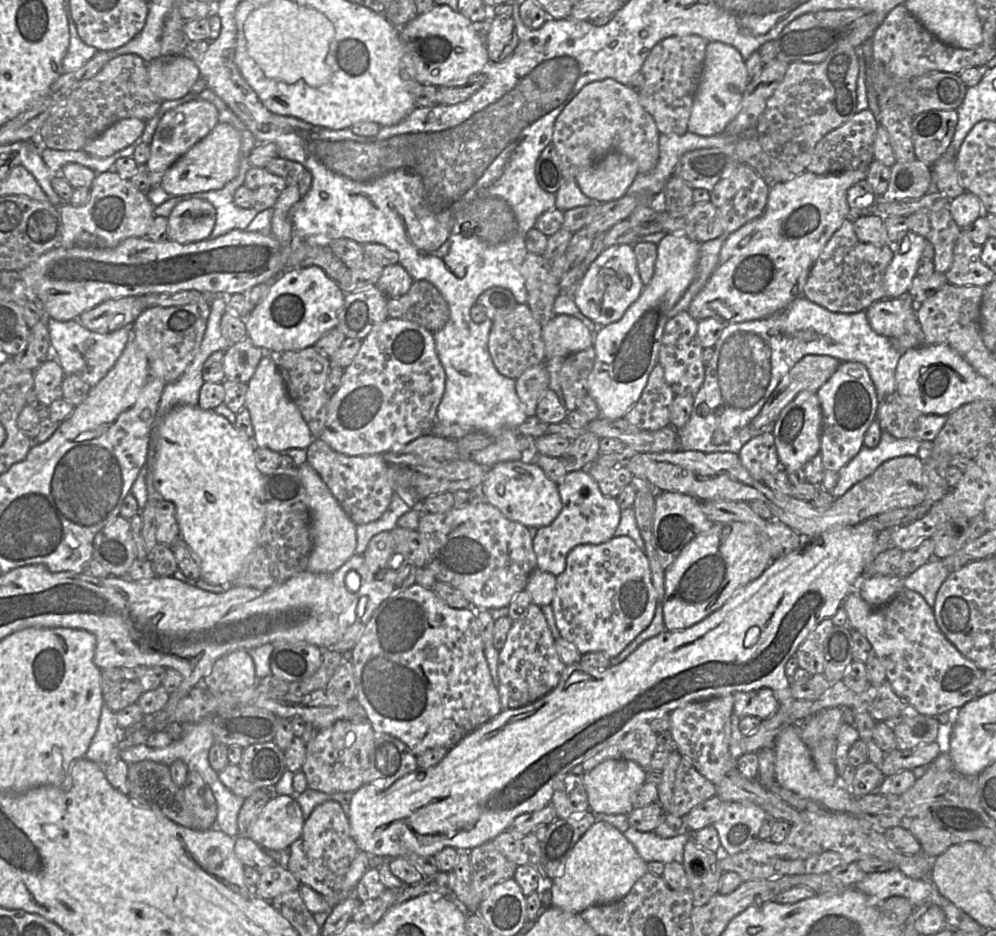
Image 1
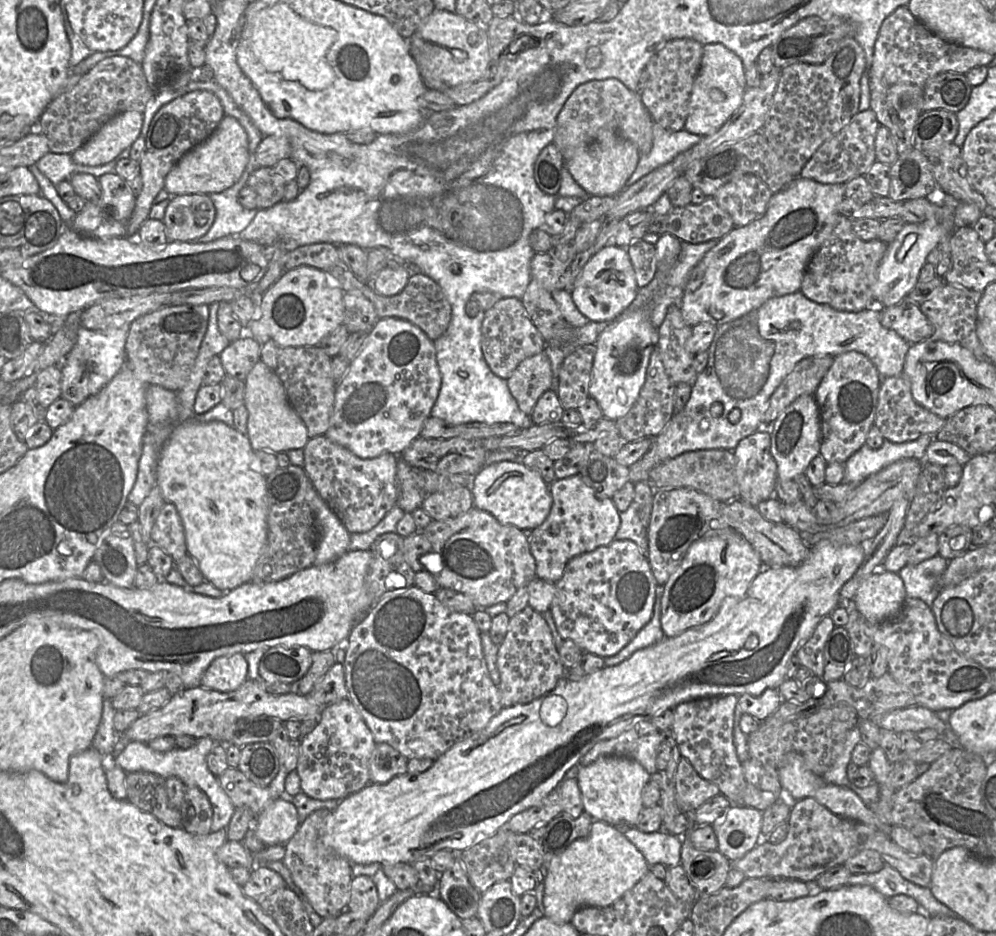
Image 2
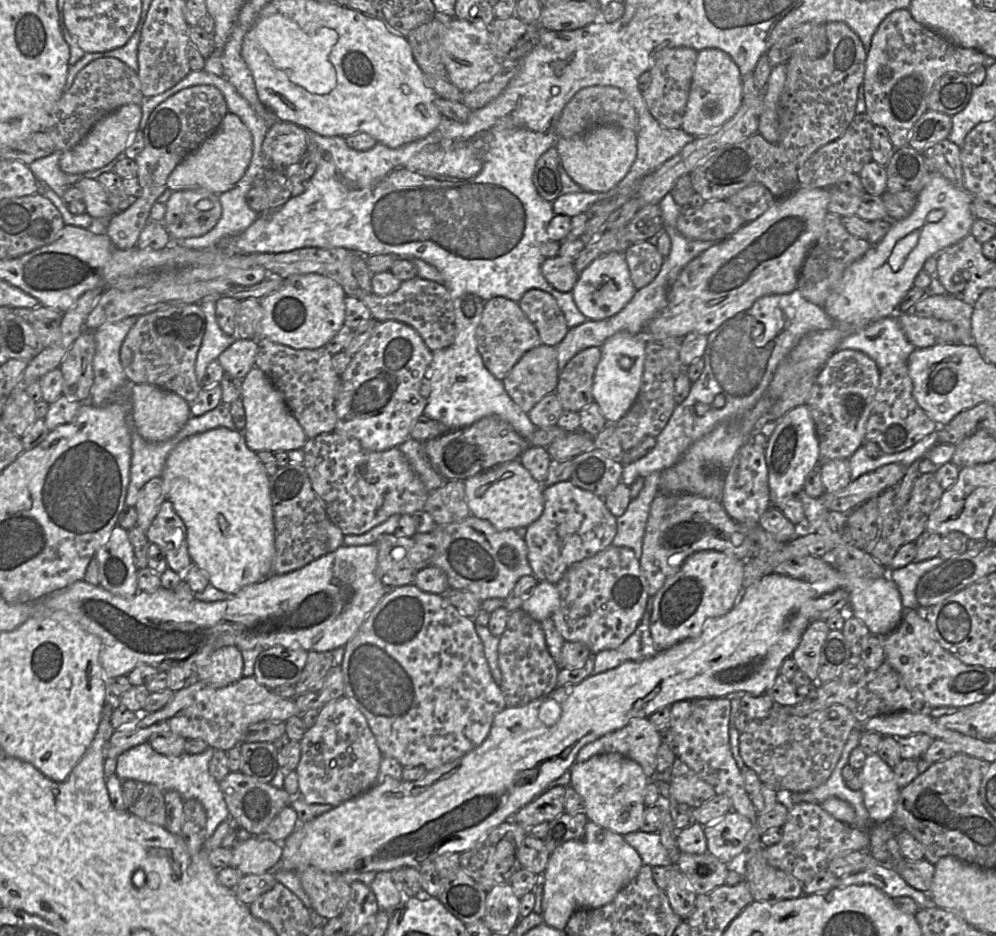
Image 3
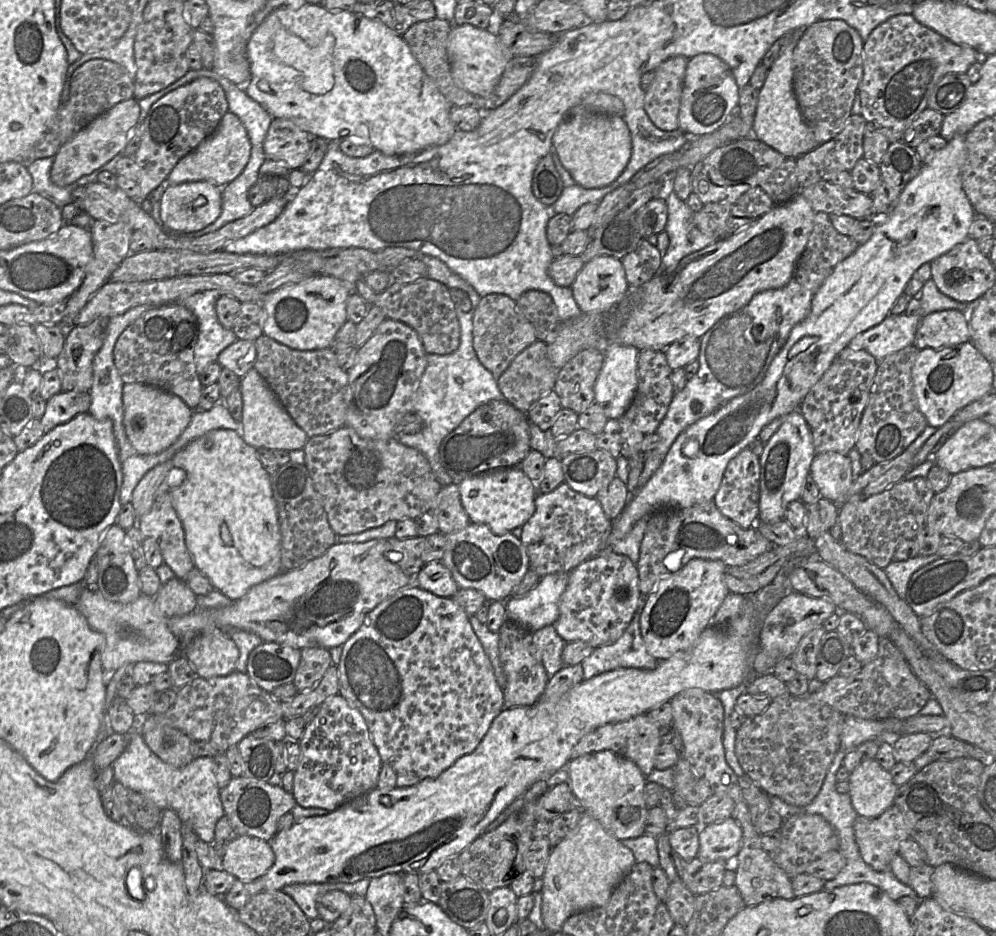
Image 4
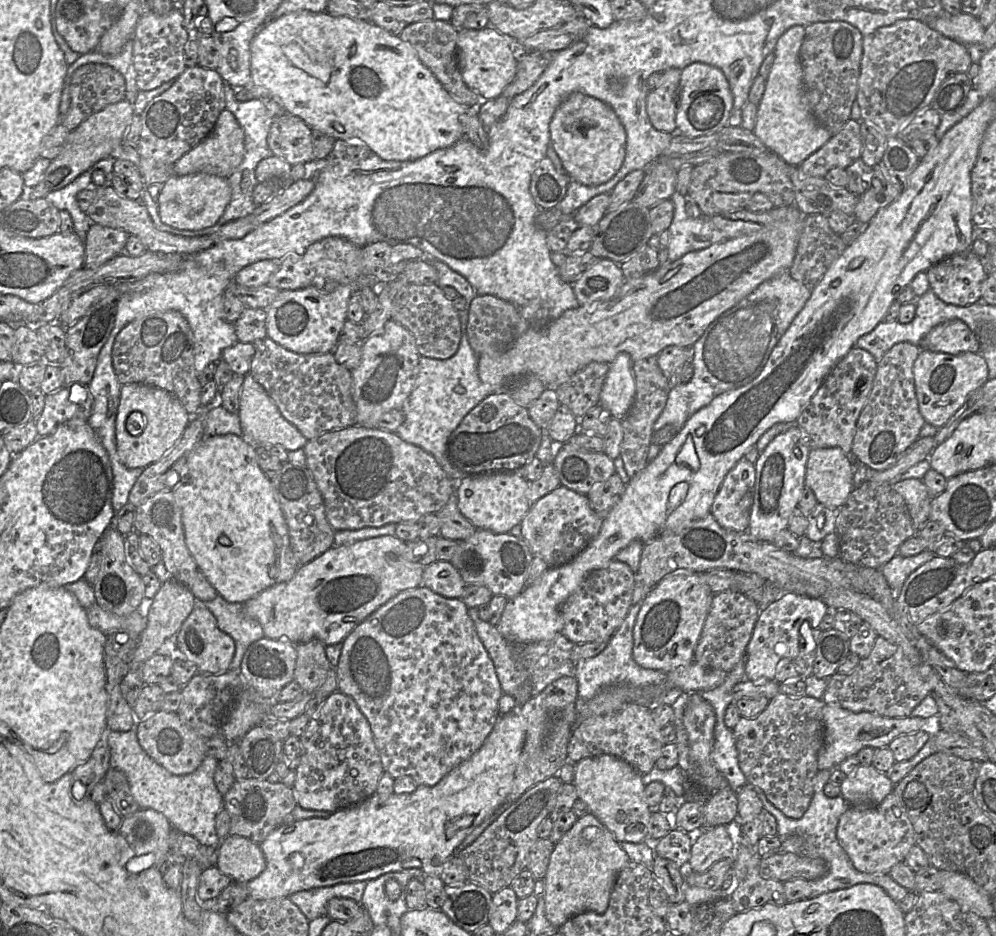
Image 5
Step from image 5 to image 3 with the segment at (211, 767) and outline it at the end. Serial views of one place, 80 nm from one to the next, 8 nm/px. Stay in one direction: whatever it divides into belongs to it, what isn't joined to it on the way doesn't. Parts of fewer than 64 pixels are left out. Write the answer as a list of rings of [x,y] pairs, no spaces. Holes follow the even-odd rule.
[[[145,742],[123,752],[117,757],[116,775],[120,780],[136,780],[154,784],[163,792],[177,791],[182,800],[196,799],[203,805],[206,815],[206,839],[211,837],[218,825],[230,818],[227,804],[220,790],[219,782],[209,772],[209,762],[215,749],[210,746],[202,753],[183,753],[178,757],[159,754]]]

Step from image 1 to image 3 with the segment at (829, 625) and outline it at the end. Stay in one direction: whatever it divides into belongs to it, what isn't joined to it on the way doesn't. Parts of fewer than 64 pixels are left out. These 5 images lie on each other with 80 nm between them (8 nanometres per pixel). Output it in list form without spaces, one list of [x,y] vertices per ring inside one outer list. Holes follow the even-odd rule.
[[[825,620],[811,622],[791,655],[798,670],[806,673],[812,682],[817,681],[821,647],[829,632]]]

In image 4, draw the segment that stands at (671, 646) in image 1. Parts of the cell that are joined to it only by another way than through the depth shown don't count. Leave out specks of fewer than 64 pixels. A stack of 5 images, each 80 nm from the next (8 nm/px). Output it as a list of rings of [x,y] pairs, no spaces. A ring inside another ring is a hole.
[[[759,592],[751,595],[751,599],[747,599],[743,605],[743,614],[735,617],[729,624],[727,632],[723,633],[718,629],[708,626],[700,635],[697,642],[688,650],[678,651],[670,658],[659,661],[658,666],[652,670],[639,668],[618,668],[608,672],[604,672],[594,676],[588,680],[583,680],[570,690],[568,690],[558,701],[541,701],[538,700],[531,706],[506,708],[499,713],[493,720],[488,732],[483,737],[476,749],[467,755],[459,758],[451,767],[442,772],[437,778],[425,778],[419,781],[416,785],[392,789],[374,788],[365,795],[362,795],[352,801],[349,801],[336,810],[328,813],[325,816],[313,816],[303,819],[301,822],[294,823],[292,827],[286,830],[277,831],[277,833],[268,841],[274,854],[275,862],[272,867],[259,879],[263,880],[263,891],[282,890],[285,886],[295,883],[355,883],[364,878],[380,877],[387,873],[417,873],[421,875],[437,869],[441,862],[449,857],[459,855],[466,847],[468,847],[475,839],[477,839],[482,831],[493,822],[498,815],[508,807],[516,798],[522,795],[531,785],[539,780],[546,779],[555,772],[566,768],[570,759],[570,754],[577,742],[587,733],[595,728],[611,723],[627,720],[639,714],[647,713],[649,710],[658,706],[659,704],[670,701],[679,693],[691,689],[699,688],[706,692],[718,693],[721,690],[734,688],[742,684],[749,673],[751,678],[773,672],[774,666],[780,661],[779,652],[762,651],[758,644],[758,630],[756,630],[756,608],[753,598]]]

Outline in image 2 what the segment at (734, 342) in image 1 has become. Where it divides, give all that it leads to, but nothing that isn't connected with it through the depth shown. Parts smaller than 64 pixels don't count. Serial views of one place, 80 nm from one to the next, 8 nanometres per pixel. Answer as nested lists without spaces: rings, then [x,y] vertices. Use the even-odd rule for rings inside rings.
[[[797,291],[770,298],[759,308],[717,326],[707,350],[706,368],[692,385],[689,400],[653,438],[645,455],[629,466],[630,481],[649,481],[649,472],[654,467],[682,453],[712,449],[733,451],[742,439],[762,426],[771,433],[771,426],[763,424],[770,398],[796,364],[807,357],[836,357],[857,351],[873,362],[882,379],[904,374],[904,363],[911,344],[882,325],[880,312],[874,309],[859,312],[836,310],[827,304],[814,302]],[[714,403],[723,405],[723,413],[719,417],[711,414]],[[733,409],[741,412],[735,424],[728,419]]]

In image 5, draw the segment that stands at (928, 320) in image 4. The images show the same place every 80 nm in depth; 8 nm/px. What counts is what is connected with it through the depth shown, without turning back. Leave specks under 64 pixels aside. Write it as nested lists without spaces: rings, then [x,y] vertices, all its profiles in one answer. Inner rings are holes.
[[[958,319],[935,326],[919,346],[921,349],[950,354],[980,351],[980,341],[976,333]]]

